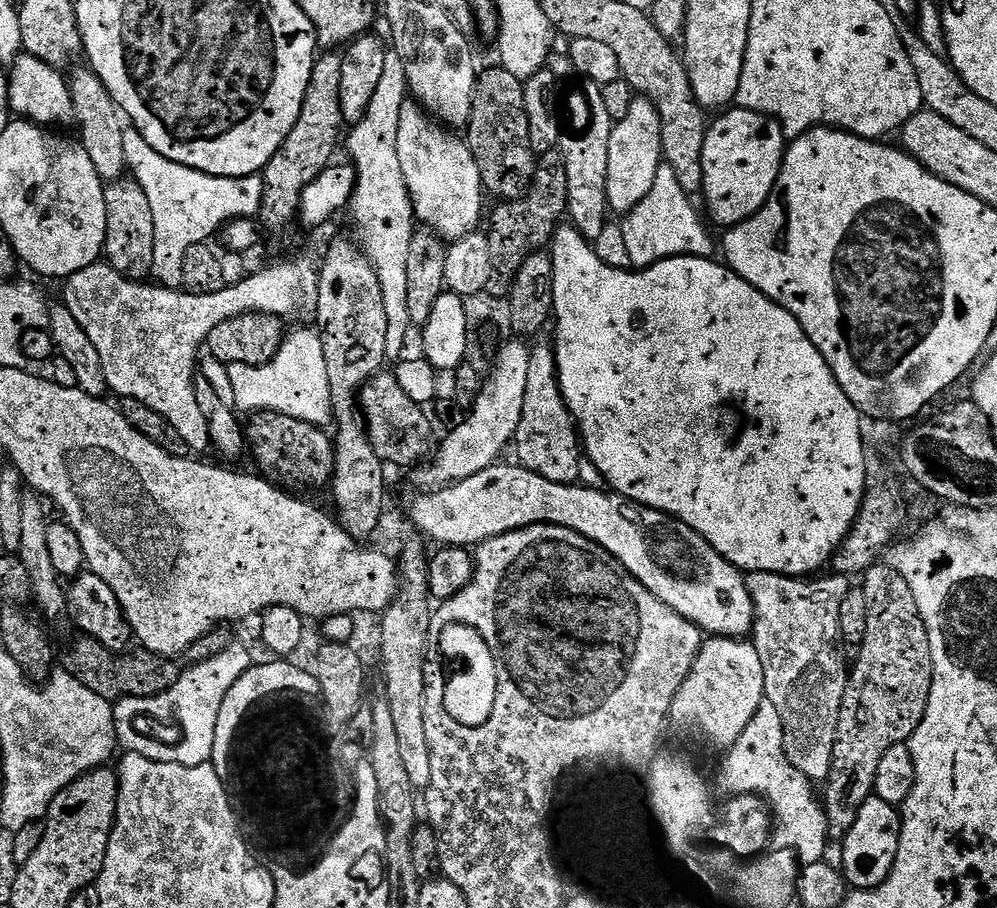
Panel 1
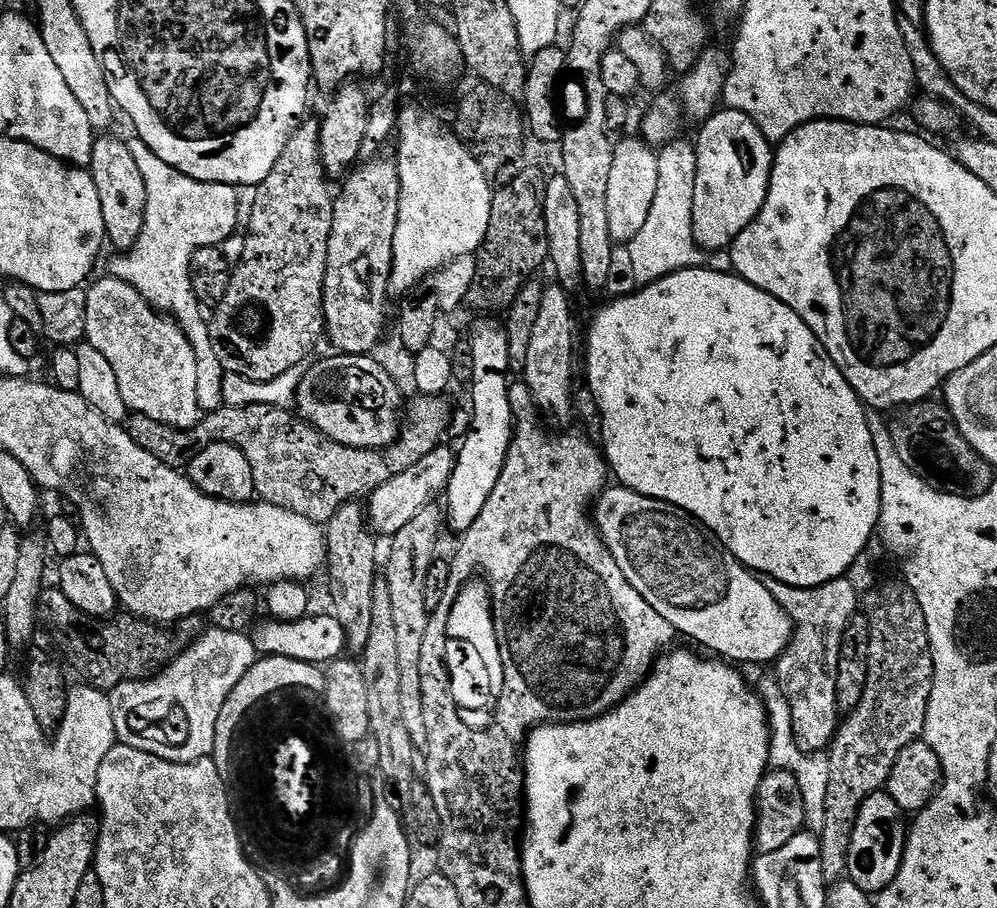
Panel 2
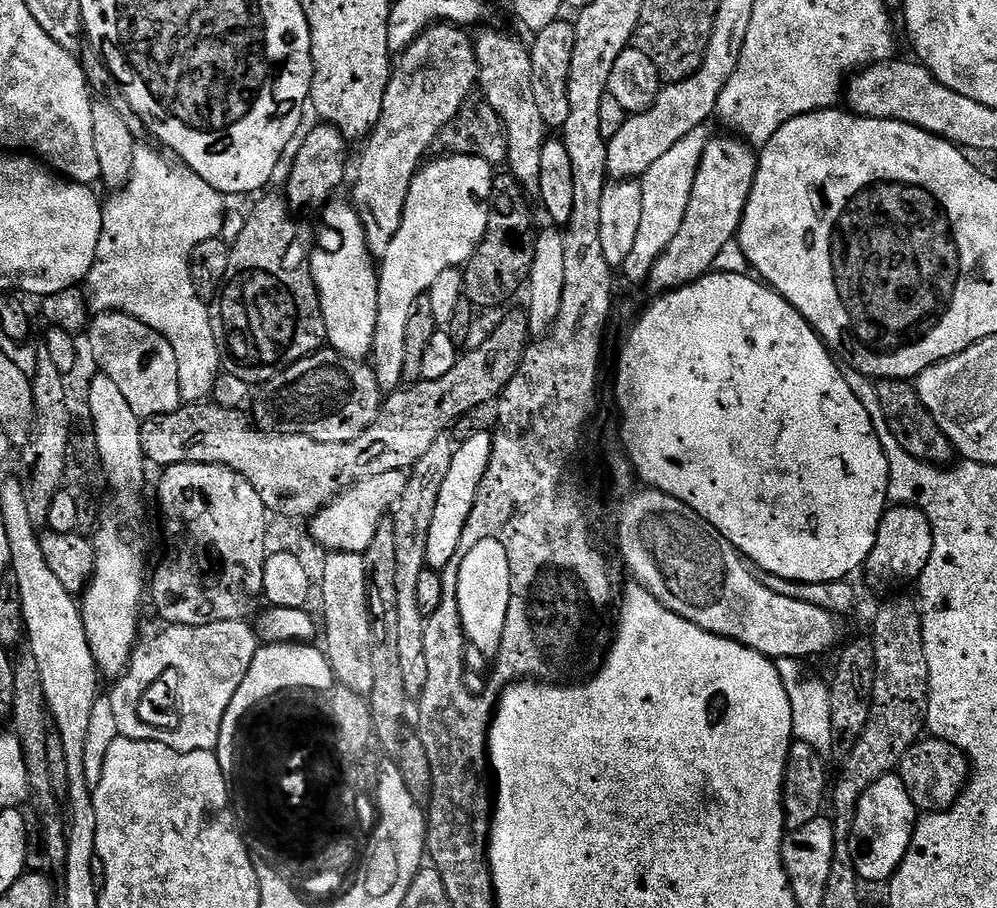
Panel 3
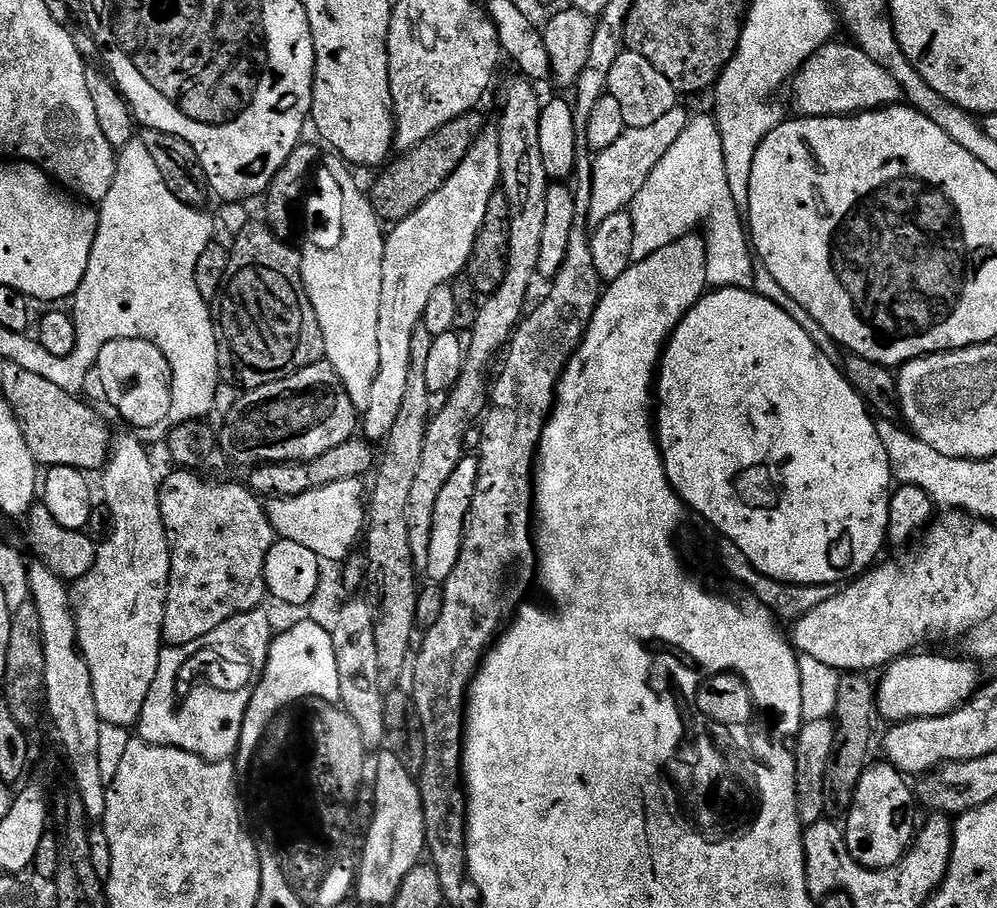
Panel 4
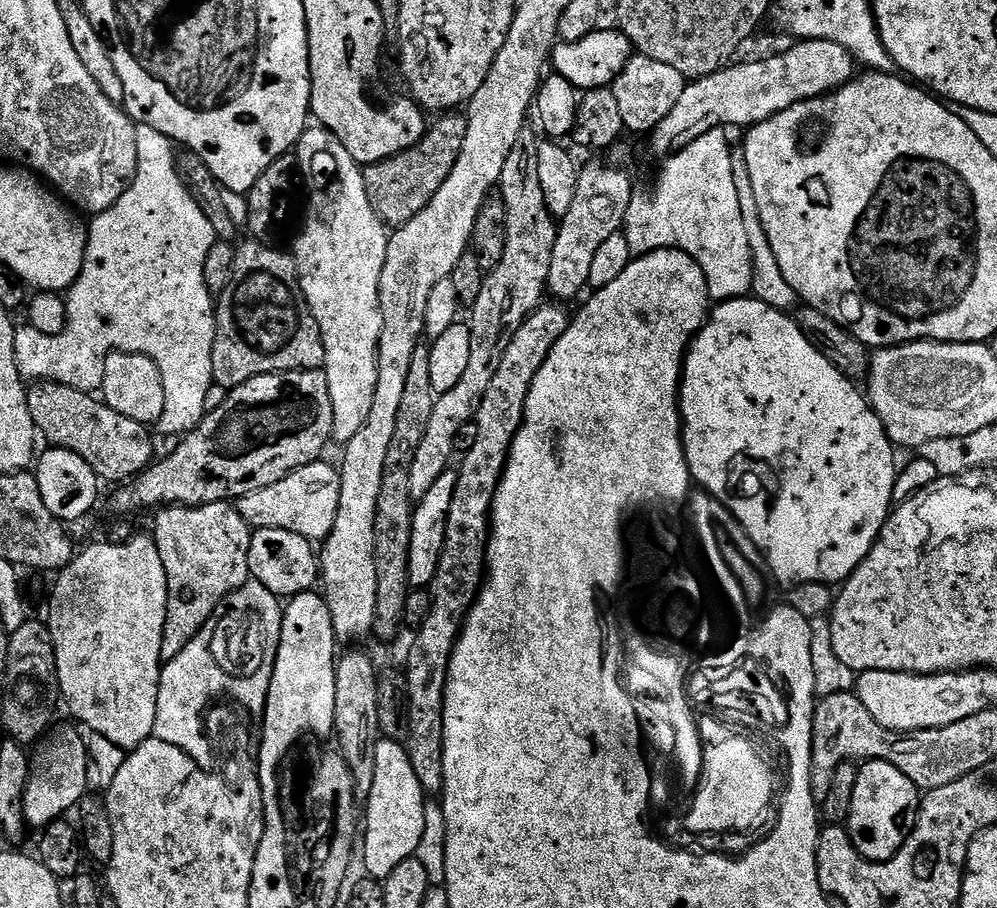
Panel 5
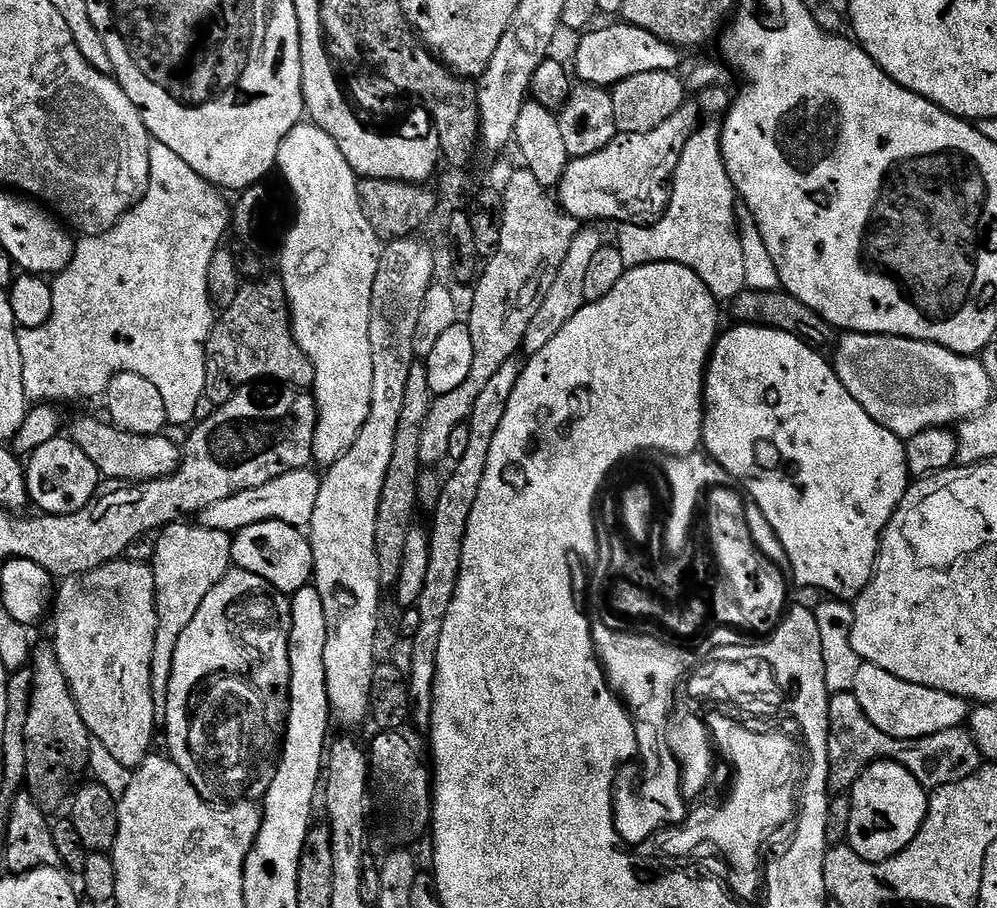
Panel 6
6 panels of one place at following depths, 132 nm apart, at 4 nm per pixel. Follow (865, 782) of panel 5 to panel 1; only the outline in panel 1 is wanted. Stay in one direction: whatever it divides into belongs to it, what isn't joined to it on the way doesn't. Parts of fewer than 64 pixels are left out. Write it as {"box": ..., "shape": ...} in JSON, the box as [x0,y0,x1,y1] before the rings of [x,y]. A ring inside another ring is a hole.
{"box":[842,794,901,889],"shape":[[[875,794],[869,796],[862,810],[858,810],[858,818],[854,818],[854,826],[850,826],[842,841],[844,847],[842,875],[853,889],[877,888],[888,877],[894,866],[894,858],[898,858],[901,819],[897,805],[882,802],[882,798],[878,798]]]}

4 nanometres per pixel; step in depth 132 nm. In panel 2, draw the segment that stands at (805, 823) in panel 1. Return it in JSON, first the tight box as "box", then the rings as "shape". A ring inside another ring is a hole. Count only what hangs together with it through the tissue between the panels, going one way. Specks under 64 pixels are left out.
{"box":[758,675,830,834],"shape":[[[771,675],[762,677],[760,684],[758,683],[758,691],[760,697],[764,699],[770,717],[772,729],[771,767],[786,770],[798,778],[798,784],[802,786],[802,796],[806,802],[806,825],[811,831],[819,834],[826,822],[826,786],[830,786],[830,762],[824,752],[809,754],[801,748],[792,728],[792,714],[788,700],[784,697],[784,692],[775,678]]]}

